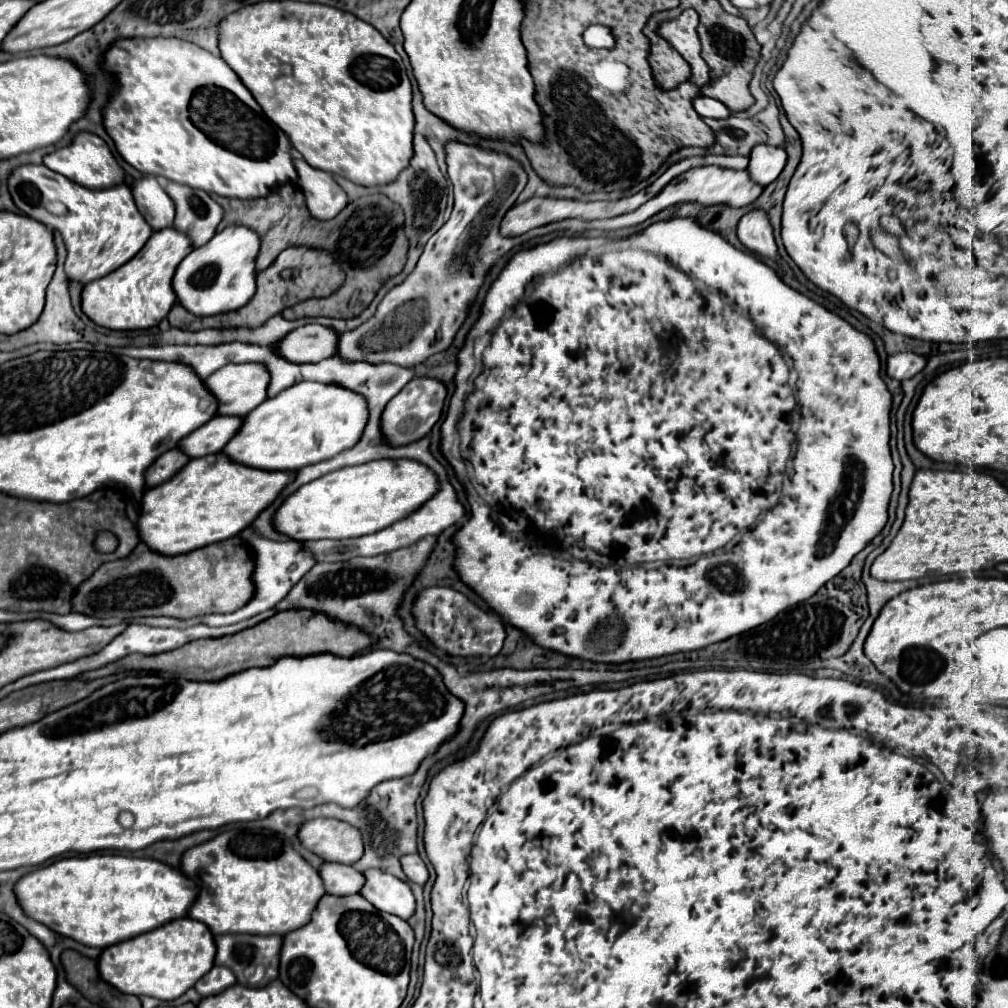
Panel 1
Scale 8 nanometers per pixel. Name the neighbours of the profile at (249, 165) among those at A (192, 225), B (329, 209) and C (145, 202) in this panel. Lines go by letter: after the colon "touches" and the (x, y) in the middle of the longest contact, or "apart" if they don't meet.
A: touches (191, 186)
B: touches (296, 170)
C: touches (151, 174)

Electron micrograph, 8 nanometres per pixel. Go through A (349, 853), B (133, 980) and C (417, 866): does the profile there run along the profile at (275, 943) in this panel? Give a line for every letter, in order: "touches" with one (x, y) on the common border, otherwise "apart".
A: apart
B: touches (215, 950)
C: apart

